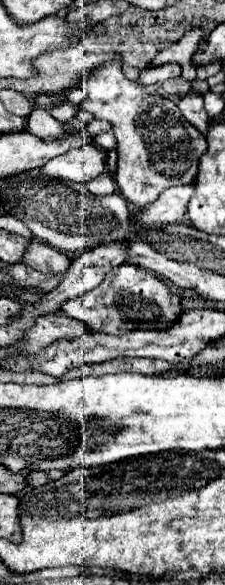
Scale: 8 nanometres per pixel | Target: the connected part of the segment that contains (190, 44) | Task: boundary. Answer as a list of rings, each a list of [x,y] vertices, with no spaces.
[[[192,28],[190,32],[186,32],[178,42],[174,42],[172,46],[160,50],[156,54],[156,58],[152,60],[152,66],[162,66],[168,62],[178,62],[182,64],[182,78],[188,81],[197,79],[196,69],[191,65],[192,54],[198,50],[198,46],[206,40],[206,36],[202,34],[200,28]]]

